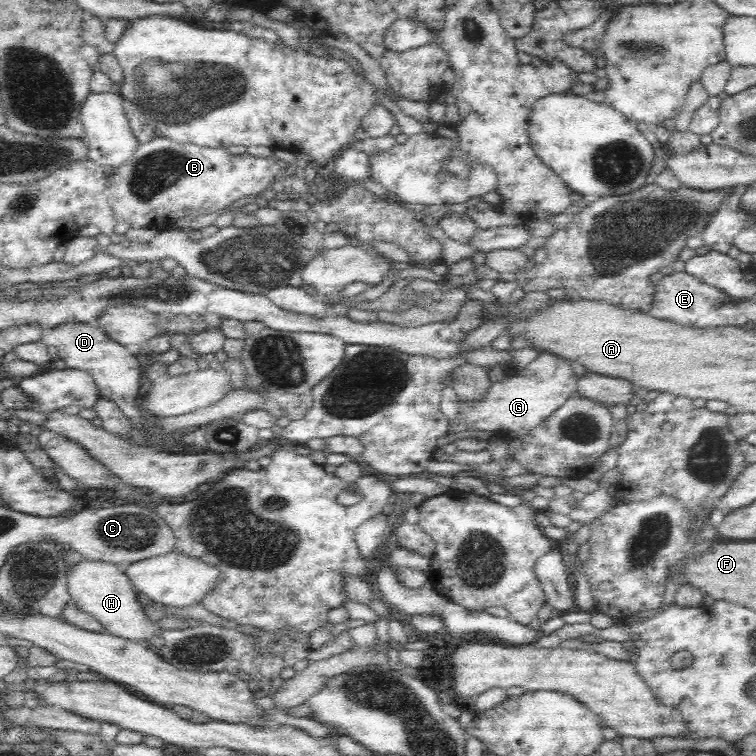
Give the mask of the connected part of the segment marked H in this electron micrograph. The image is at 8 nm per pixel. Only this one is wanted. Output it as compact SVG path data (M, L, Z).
M84 560L66 570L67 590L71 597L71 603L80 611L92 616L111 635L128 639L152 639L160 635L158 624L147 620L145 611L140 602L140 597L132 587L130 579L124 569L111 562Z

